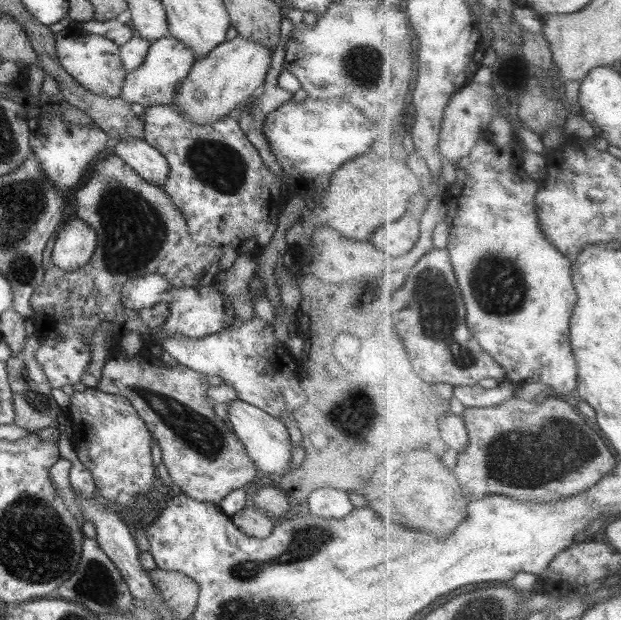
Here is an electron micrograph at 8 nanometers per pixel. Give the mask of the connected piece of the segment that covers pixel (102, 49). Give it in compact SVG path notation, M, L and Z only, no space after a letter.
M74 28L73 31L55 33L54 39L60 64L83 88L105 97L120 97L127 73L119 57L120 45L103 35L88 34Z

